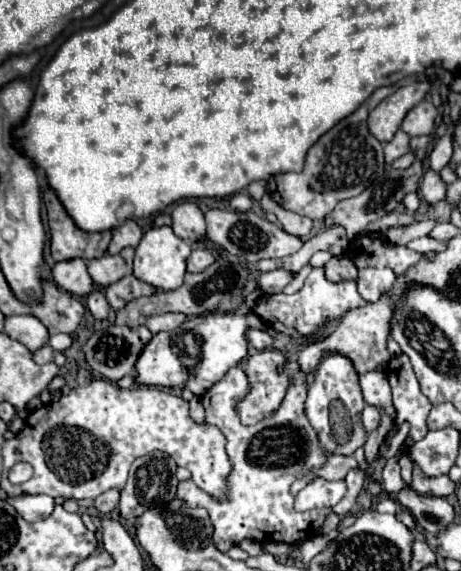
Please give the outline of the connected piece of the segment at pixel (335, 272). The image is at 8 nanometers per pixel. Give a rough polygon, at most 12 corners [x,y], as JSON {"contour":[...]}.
{"contour":[[345,254],[333,256],[325,264],[327,280],[353,276],[357,268]]}

